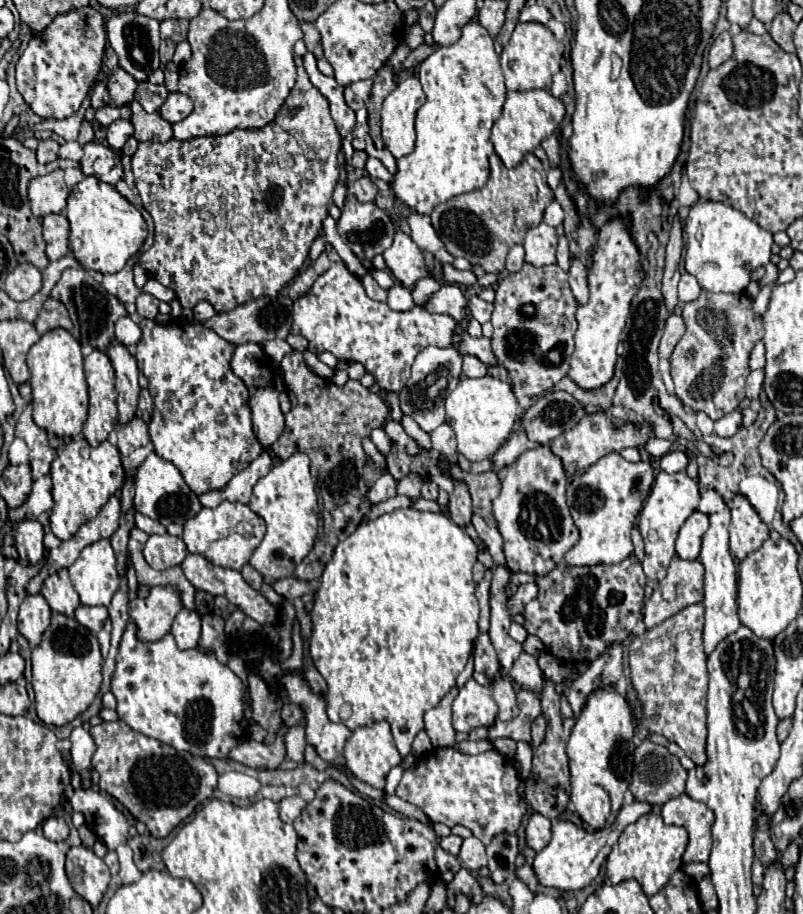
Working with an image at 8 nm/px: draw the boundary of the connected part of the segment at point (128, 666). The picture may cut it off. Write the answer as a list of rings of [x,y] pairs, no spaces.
[[[128,624],[128,626],[126,626],[126,632],[124,632],[124,636],[122,636],[122,642],[120,642],[120,652],[118,652],[118,660],[116,660],[116,670],[114,670],[114,676],[112,676],[112,692],[114,692],[116,700],[118,700],[116,712],[118,712],[120,720],[124,720],[130,728],[134,728],[134,730],[138,730],[138,732],[142,732],[142,734],[146,734],[146,736],[152,736],[152,738],[156,738],[156,740],[160,740],[160,742],[164,742],[164,744],[170,744],[170,746],[176,748],[176,750],[186,750],[186,752],[192,752],[194,756],[202,756],[202,758],[206,758],[206,756],[208,756],[208,758],[226,758],[228,752],[230,752],[236,744],[240,744],[240,742],[244,742],[244,740],[248,738],[248,722],[242,718],[242,710],[244,710],[244,686],[242,686],[240,678],[238,678],[228,666],[222,666],[214,656],[202,654],[200,648],[186,650],[186,652],[178,650],[172,634],[166,634],[166,636],[164,636],[162,640],[158,640],[158,642],[148,642],[148,644],[146,644],[146,642],[140,642],[140,640],[136,638],[134,626]]]

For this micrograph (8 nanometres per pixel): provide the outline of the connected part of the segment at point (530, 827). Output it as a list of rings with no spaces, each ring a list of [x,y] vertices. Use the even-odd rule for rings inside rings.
[[[534,812],[526,824],[526,842],[536,852],[542,850],[550,842],[550,820],[538,812]]]

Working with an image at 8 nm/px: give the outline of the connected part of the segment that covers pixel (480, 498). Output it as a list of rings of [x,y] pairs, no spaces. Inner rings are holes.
[[[452,462],[450,478],[458,482],[466,482],[474,502],[474,514],[480,514],[488,526],[496,526],[496,518],[492,516],[492,500],[500,494],[500,478],[496,476],[496,472],[472,474],[472,472],[464,472],[456,462]]]

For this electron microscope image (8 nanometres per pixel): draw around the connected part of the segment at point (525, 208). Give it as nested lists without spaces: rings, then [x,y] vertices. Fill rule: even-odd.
[[[492,154],[490,156],[490,178],[488,178],[486,186],[480,188],[480,190],[474,190],[474,192],[468,192],[468,194],[460,194],[456,198],[450,198],[450,200],[438,204],[432,210],[430,218],[432,218],[432,226],[436,228],[438,236],[446,244],[446,250],[454,258],[462,256],[468,262],[480,264],[486,272],[496,272],[498,274],[500,270],[504,270],[504,262],[506,262],[508,250],[514,244],[524,244],[526,232],[532,226],[540,224],[542,214],[544,214],[546,206],[552,200],[554,200],[554,194],[552,194],[552,190],[546,184],[546,172],[541,161],[534,154],[527,154],[518,166],[511,169],[504,168],[502,160],[496,154]]]

